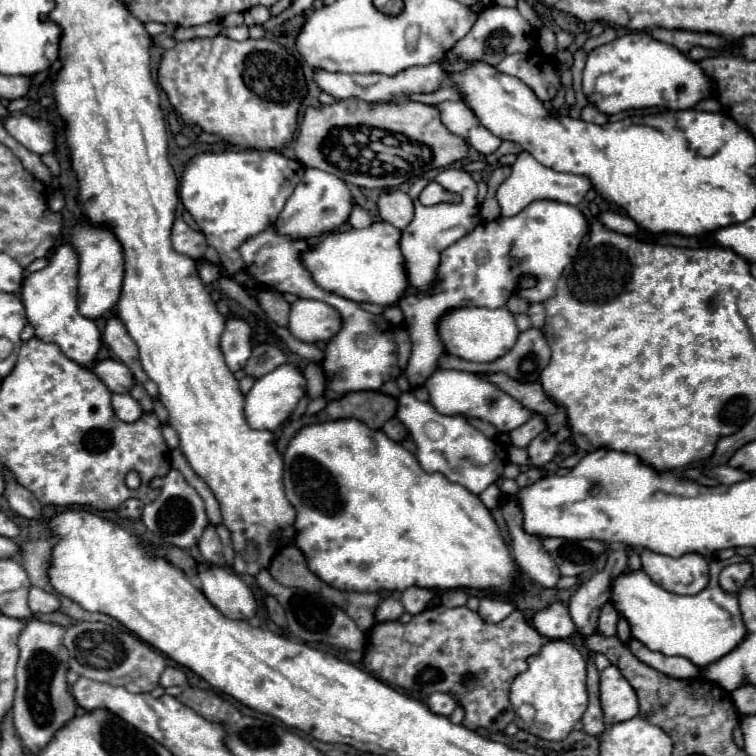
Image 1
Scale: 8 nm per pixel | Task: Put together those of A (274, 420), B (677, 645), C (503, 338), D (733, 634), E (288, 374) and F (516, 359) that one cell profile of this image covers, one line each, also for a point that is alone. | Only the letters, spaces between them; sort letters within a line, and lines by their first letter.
A E
B D
C
F

